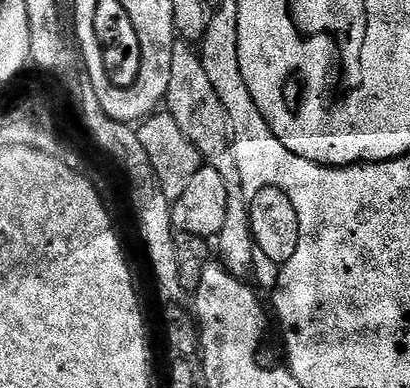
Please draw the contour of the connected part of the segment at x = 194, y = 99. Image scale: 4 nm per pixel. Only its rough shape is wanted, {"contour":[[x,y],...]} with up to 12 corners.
{"contour":[[176,42],[166,114],[229,189],[224,267],[257,260],[231,120],[192,44]]}

